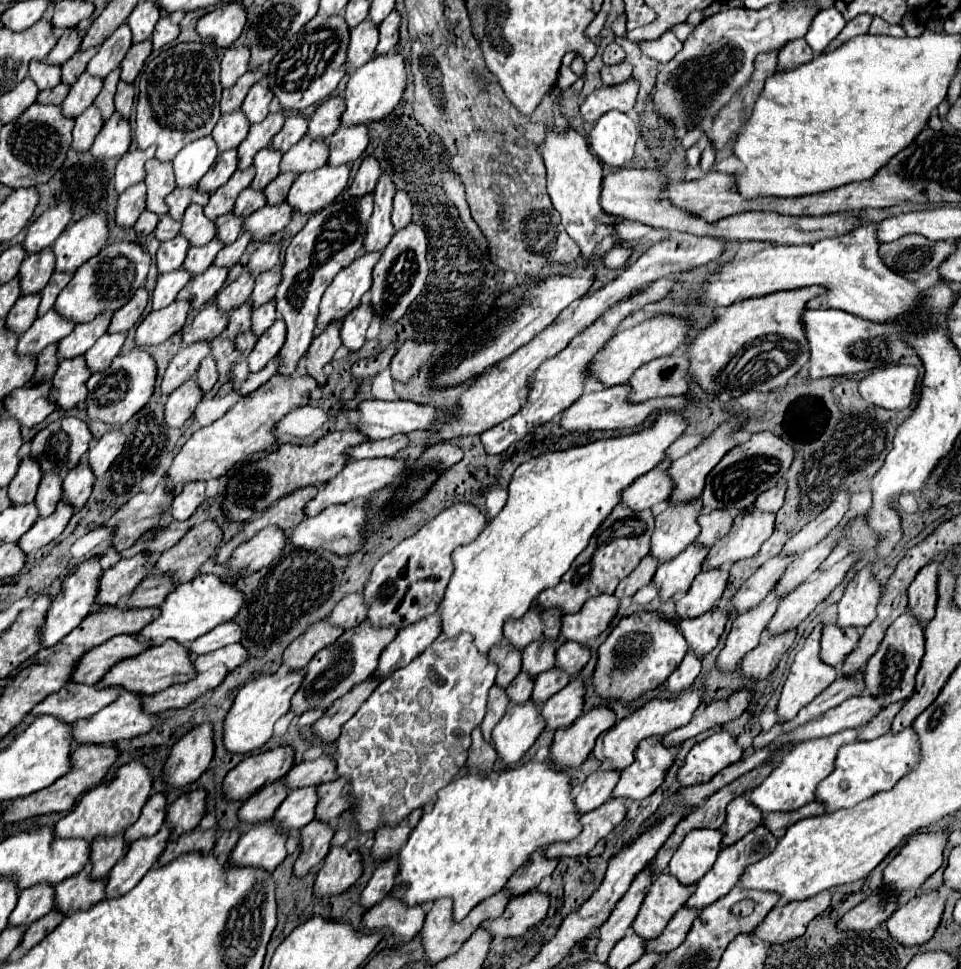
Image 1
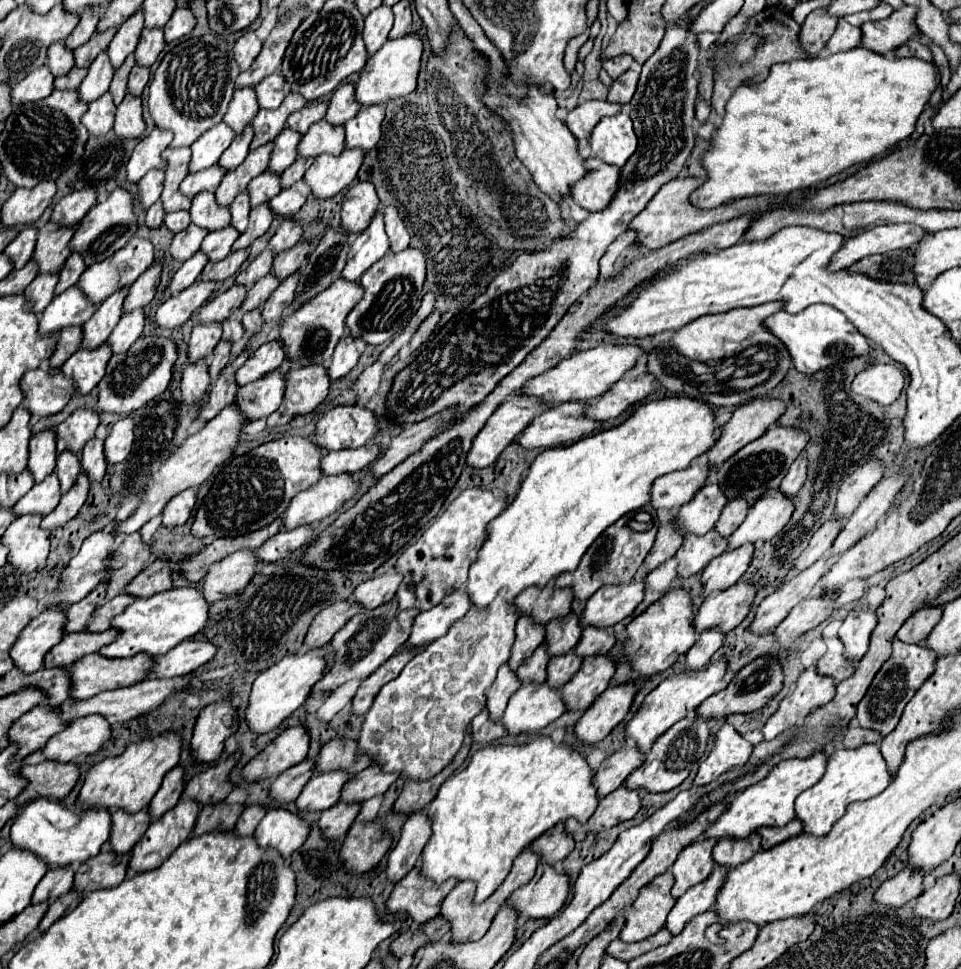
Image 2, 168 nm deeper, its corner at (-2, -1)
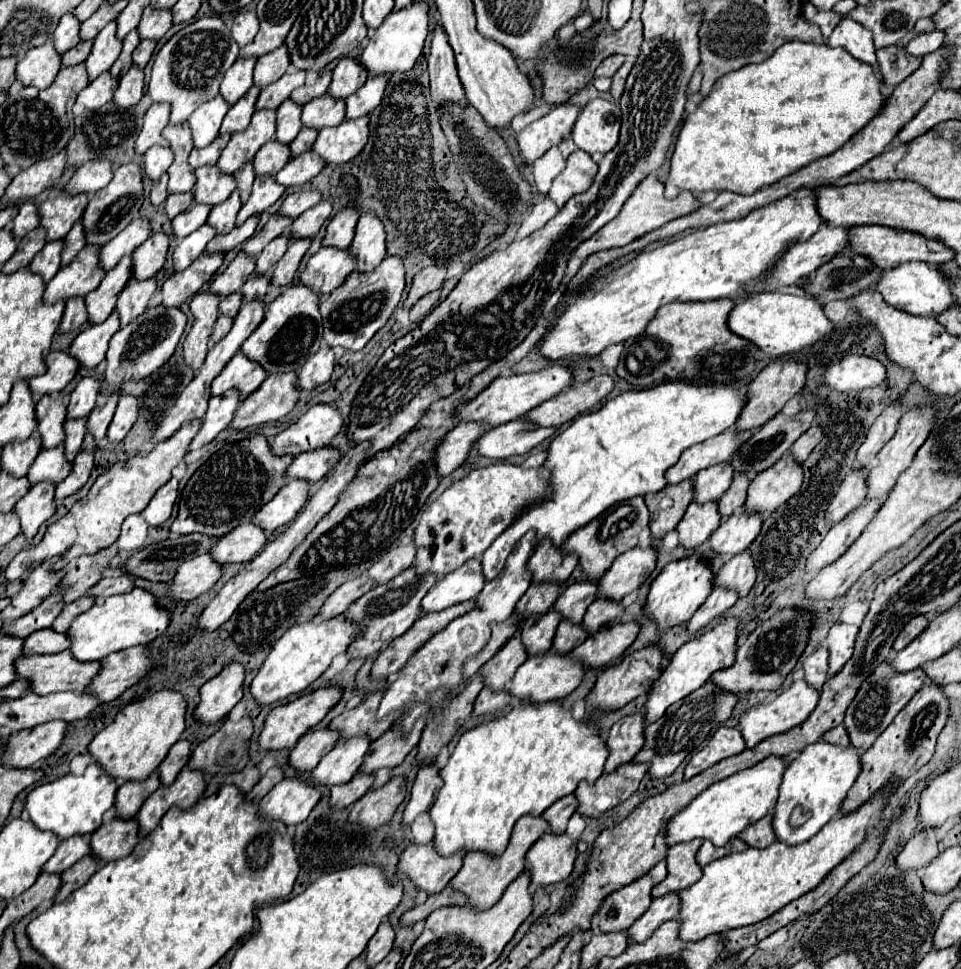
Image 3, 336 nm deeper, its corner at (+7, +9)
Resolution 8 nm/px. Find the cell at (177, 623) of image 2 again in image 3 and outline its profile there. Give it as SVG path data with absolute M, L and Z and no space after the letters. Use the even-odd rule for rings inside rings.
M135 587L129 593L107 597L105 601L97 601L89 611L85 611L77 621L73 621L69 635L71 635L71 653L79 661L101 661L113 651L121 651L135 645L147 645L171 623L173 613L165 607L157 605L157 599L151 591Z

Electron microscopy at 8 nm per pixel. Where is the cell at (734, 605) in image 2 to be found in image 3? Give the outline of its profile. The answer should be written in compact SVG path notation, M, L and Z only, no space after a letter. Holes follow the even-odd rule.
M739 553L737 557L731 557L715 575L713 585L723 589L735 589L739 599L743 599L755 583L755 565L751 559L751 553Z

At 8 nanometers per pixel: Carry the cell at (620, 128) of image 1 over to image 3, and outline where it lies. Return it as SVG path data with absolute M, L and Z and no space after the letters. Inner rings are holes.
M607 99L589 101L573 125L573 141L593 157L603 157L617 145L621 109Z

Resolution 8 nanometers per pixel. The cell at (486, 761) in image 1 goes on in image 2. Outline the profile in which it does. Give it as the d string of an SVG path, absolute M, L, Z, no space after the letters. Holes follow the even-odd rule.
M482 709L480 715L476 715L476 719L472 721L472 739L476 739L478 743L490 743L496 741L500 737L504 737L506 727L502 725L502 721L492 721L488 711Z

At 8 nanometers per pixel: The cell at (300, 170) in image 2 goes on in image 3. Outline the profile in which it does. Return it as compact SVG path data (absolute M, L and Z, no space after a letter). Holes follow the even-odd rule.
M301 129L299 135L293 139L293 143L289 145L291 147L291 157L297 157L301 155L303 151L309 151L313 147L313 141L317 137L317 131L315 129Z

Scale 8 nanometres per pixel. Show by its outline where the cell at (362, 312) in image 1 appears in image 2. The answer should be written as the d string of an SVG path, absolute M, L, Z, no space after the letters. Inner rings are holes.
M344 335L332 355L332 361L328 365L328 377L330 381L336 381L336 379L342 379L356 363L358 363L358 357L362 353L362 345L358 345L350 335Z

